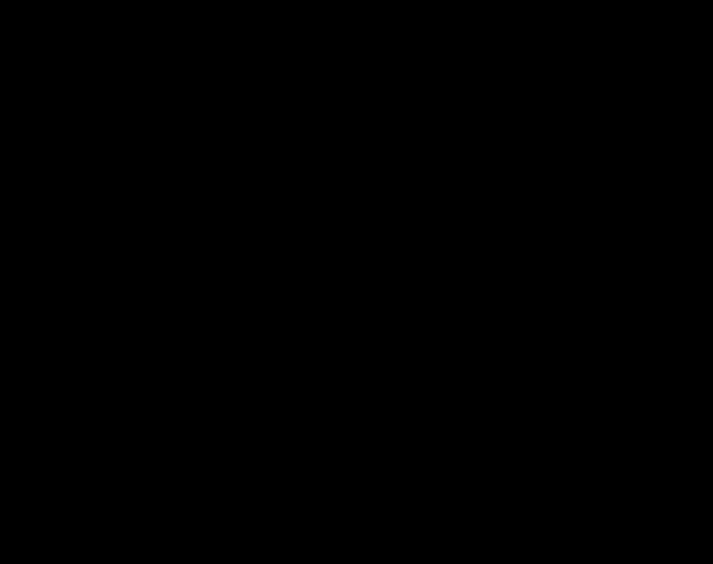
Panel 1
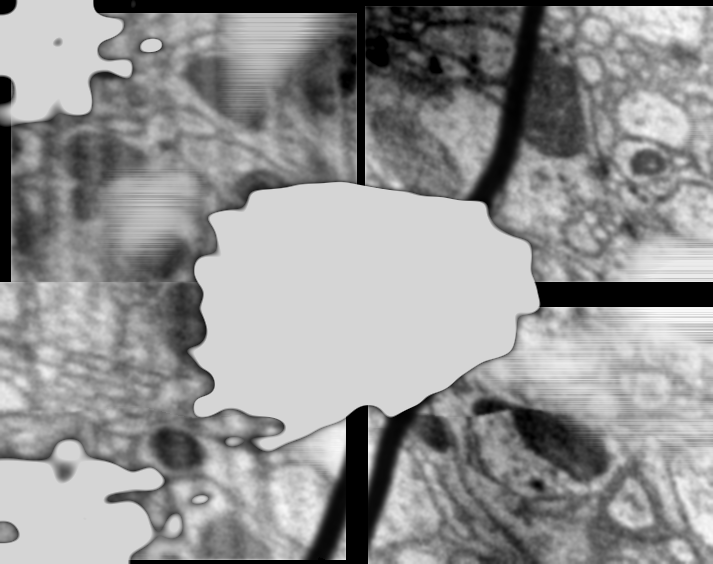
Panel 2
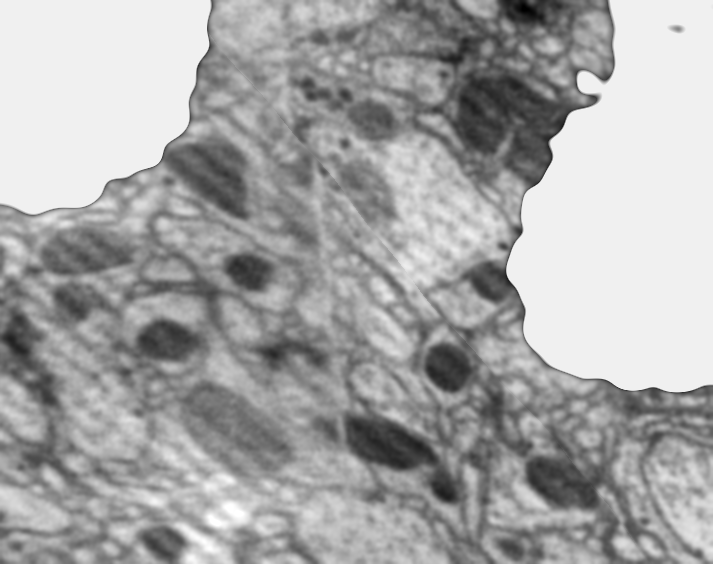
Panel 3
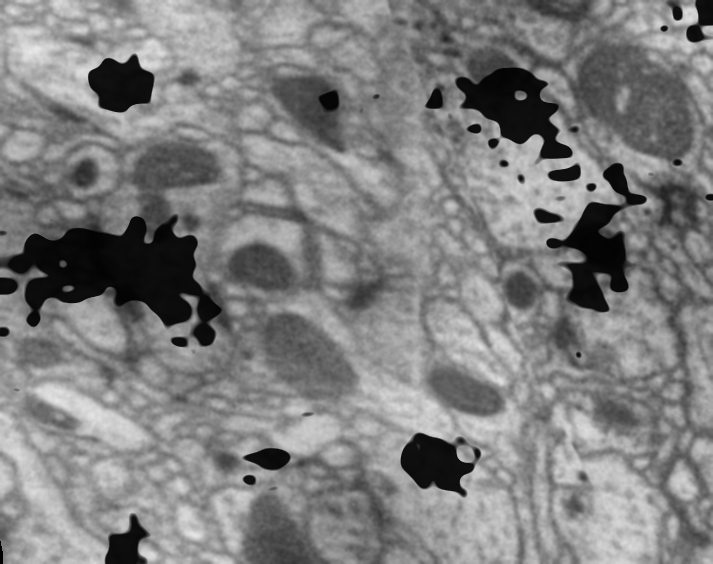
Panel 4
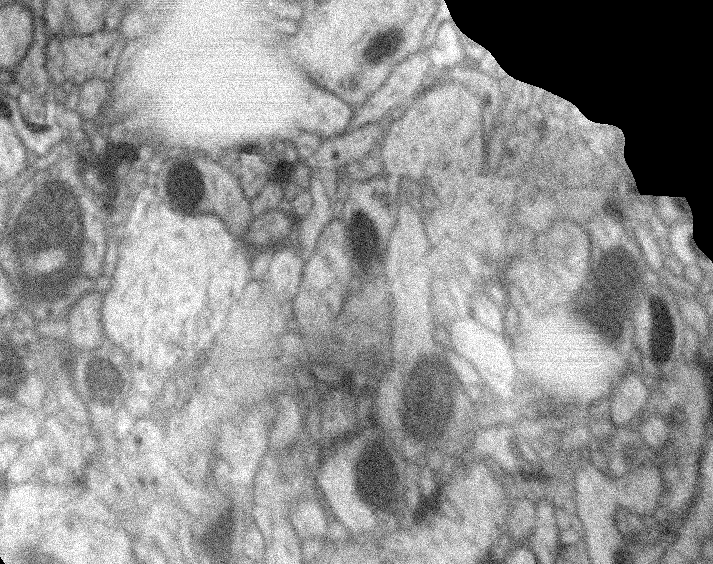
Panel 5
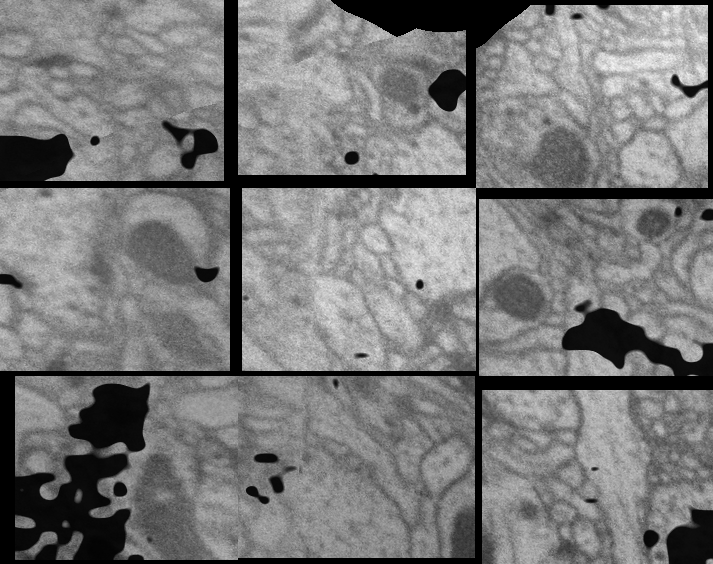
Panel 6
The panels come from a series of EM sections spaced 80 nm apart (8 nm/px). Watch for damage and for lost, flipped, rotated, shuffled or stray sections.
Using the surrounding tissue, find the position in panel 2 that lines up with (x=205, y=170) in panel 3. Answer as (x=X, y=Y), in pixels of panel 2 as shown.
(x=224, y=87)

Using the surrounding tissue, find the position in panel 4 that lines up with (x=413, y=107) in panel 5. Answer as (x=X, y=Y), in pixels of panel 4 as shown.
(x=522, y=541)

